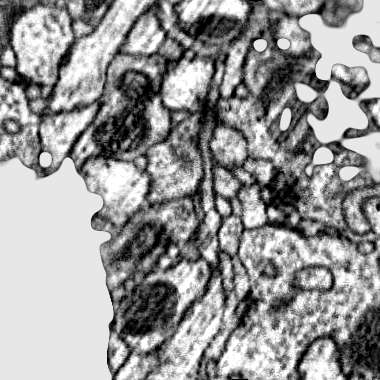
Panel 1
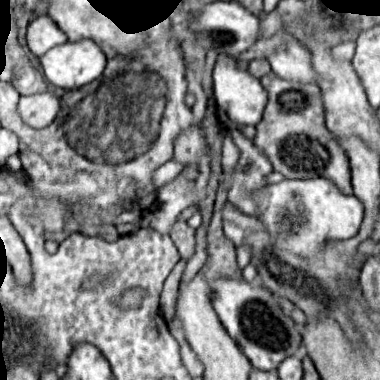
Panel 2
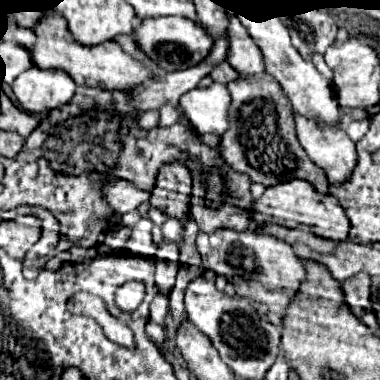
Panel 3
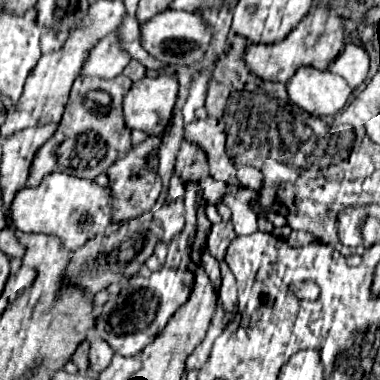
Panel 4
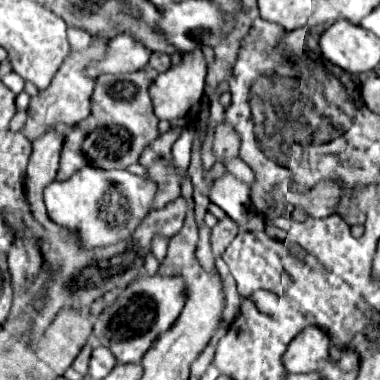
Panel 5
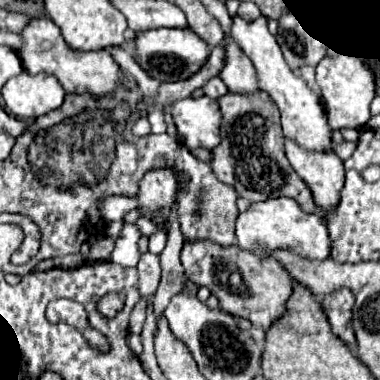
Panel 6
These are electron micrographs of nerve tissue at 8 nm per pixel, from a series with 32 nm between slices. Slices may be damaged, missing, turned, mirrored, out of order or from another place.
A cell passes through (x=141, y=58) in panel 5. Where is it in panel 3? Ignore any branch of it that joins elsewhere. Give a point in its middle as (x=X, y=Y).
(x=245, y=58)

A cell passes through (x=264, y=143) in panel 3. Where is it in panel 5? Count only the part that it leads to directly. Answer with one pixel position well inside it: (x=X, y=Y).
(x=122, y=123)

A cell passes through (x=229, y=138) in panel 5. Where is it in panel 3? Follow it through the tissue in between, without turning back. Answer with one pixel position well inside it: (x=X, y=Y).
(x=170, y=195)

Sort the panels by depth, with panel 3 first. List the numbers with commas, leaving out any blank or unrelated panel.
3, 6, 1, 4, 2, 5

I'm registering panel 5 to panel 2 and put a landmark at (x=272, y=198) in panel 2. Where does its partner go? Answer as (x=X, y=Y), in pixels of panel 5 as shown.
(x=136, y=190)

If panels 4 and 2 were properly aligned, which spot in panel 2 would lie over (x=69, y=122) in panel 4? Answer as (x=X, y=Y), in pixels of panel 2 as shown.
(x=317, y=125)

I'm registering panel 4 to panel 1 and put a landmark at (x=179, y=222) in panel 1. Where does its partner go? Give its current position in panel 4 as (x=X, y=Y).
(x=169, y=227)

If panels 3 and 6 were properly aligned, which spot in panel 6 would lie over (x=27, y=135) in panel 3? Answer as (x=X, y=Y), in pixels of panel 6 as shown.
(x=14, y=141)

